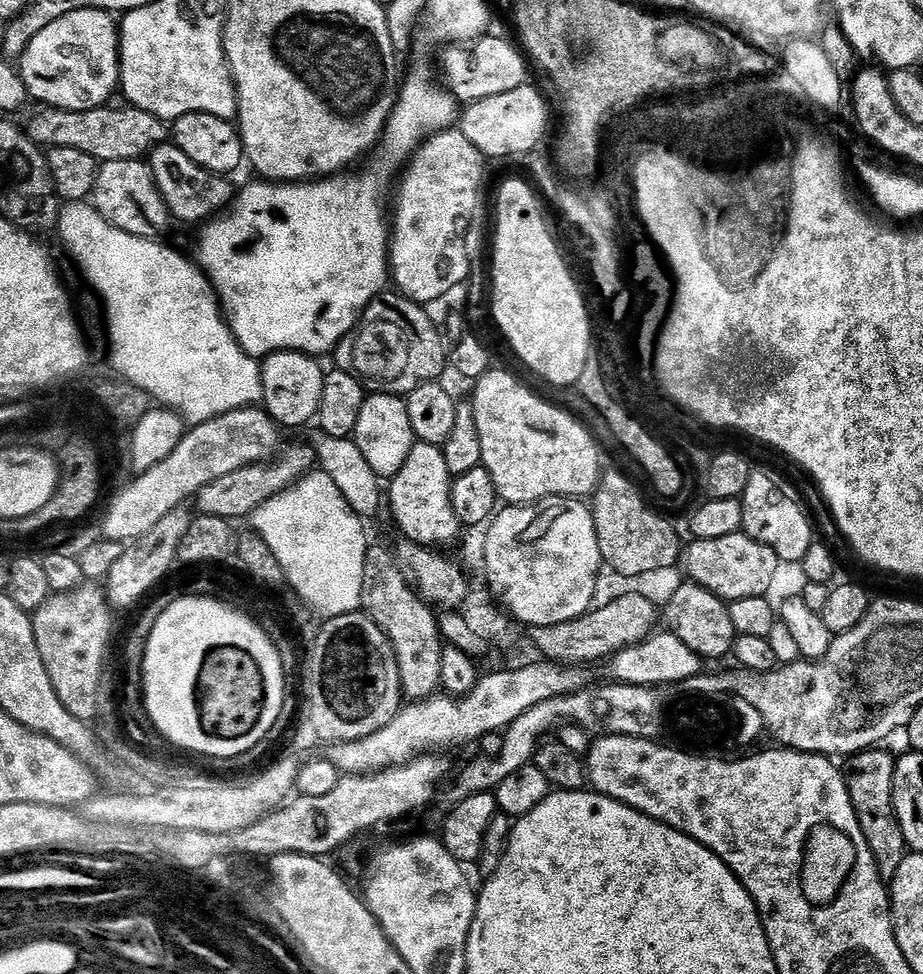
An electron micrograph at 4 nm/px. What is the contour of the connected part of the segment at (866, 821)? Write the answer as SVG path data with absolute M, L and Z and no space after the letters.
M873 746L863 752L855 753L847 761L848 768L846 779L850 802L856 811L860 835L866 838L866 842L872 851L872 857L876 860L876 868L880 872L880 879L890 882L903 862L906 855L904 835L896 821L896 811L892 805L892 783L894 782L894 770L897 757L883 752L883 747Z

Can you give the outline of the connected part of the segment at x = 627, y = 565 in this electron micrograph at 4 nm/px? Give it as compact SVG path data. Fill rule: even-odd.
M605 471L594 493L593 515L601 561L624 576L638 576L658 569L675 567L682 554L682 543L671 522L650 510L639 490L618 472Z

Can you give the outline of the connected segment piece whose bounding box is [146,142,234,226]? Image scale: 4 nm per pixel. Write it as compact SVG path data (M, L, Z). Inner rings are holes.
M174 142L153 148L146 163L152 171L154 182L173 221L181 220L184 224L203 225L217 214L223 213L234 199L234 187L232 188L231 182L228 181L231 179L208 172L202 166L190 162L190 158L186 158L186 154L182 154L182 150Z

